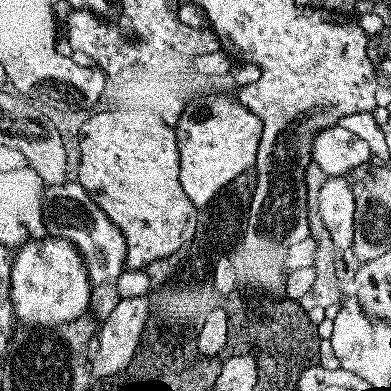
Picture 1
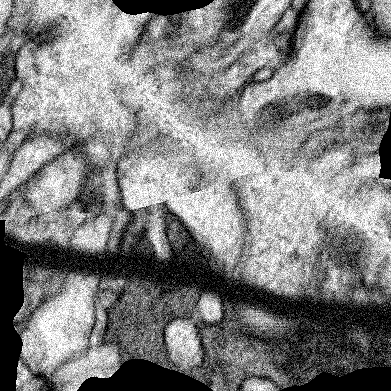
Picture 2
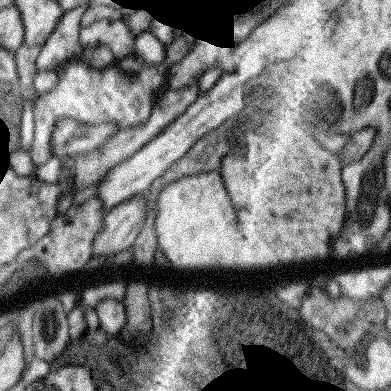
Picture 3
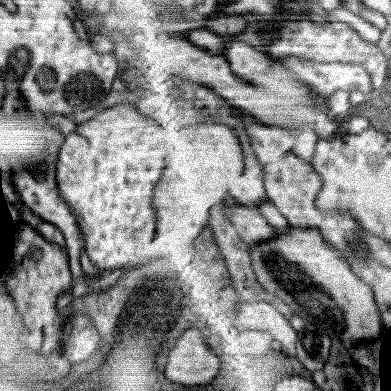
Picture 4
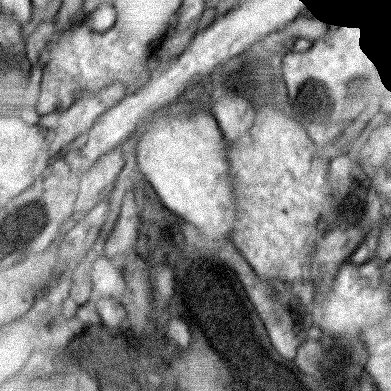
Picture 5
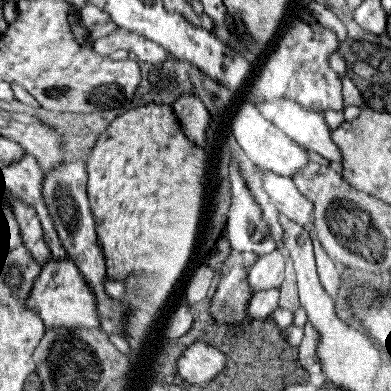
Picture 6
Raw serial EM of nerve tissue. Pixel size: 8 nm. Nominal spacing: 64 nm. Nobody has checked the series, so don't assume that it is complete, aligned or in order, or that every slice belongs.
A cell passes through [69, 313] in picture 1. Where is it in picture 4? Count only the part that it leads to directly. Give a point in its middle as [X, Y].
[41, 271]

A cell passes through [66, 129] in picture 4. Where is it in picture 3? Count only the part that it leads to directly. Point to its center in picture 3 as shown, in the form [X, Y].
[357, 147]

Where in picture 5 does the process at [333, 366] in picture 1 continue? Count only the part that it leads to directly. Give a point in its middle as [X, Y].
[55, 333]

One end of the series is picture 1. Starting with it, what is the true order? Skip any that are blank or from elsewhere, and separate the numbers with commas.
1, 2, 6, 5, 3, 4

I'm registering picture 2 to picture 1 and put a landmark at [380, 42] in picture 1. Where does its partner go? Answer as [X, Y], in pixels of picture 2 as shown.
[1, 62]

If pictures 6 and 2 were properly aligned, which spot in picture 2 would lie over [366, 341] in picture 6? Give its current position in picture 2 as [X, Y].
[45, 309]

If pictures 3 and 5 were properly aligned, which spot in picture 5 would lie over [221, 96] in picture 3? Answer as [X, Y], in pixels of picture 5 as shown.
[214, 43]

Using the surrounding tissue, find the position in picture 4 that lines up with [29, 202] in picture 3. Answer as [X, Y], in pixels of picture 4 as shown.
[351, 159]

